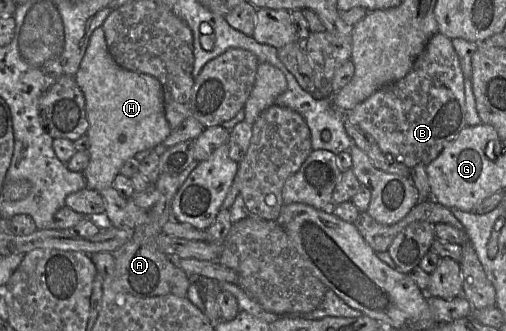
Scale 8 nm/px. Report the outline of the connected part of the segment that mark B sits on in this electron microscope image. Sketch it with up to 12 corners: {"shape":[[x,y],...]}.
{"shape":[[437,33],[410,72],[347,110],[386,155],[427,165],[466,128]]}

